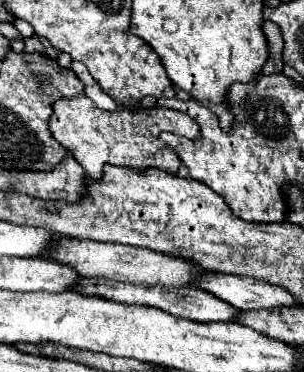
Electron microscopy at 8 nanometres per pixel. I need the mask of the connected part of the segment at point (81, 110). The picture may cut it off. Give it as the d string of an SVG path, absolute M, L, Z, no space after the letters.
M83 95L71 99L59 99L53 105L53 115L49 125L53 137L83 165L85 173L93 181L101 179L105 165L119 165L119 167L125 165L131 169L157 167L157 169L165 169L171 175L177 175L175 171L169 171L169 165L153 165L155 143L159 141L159 133L167 131L167 133L183 135L187 139L199 137L199 125L181 111L165 109L165 107L141 109L137 113L127 109L103 111L89 97Z

